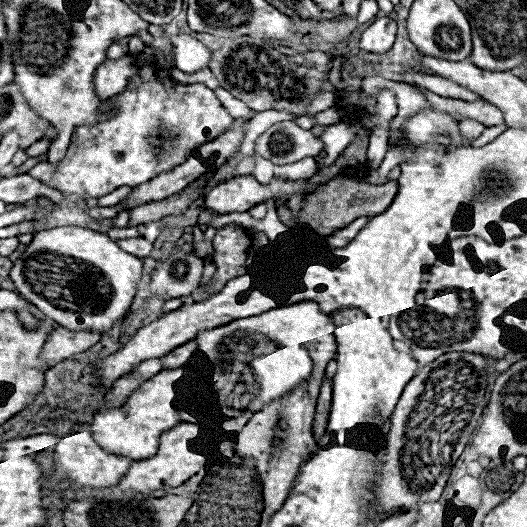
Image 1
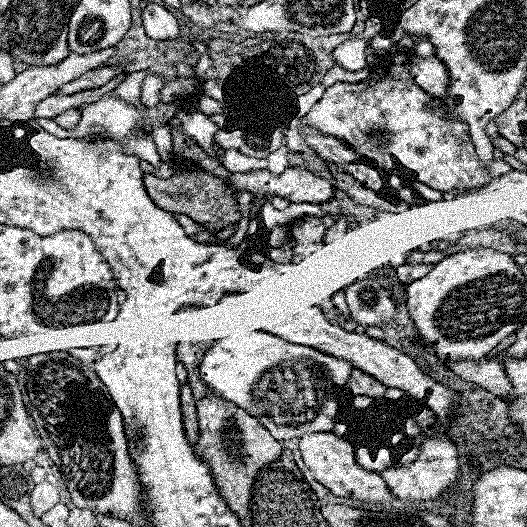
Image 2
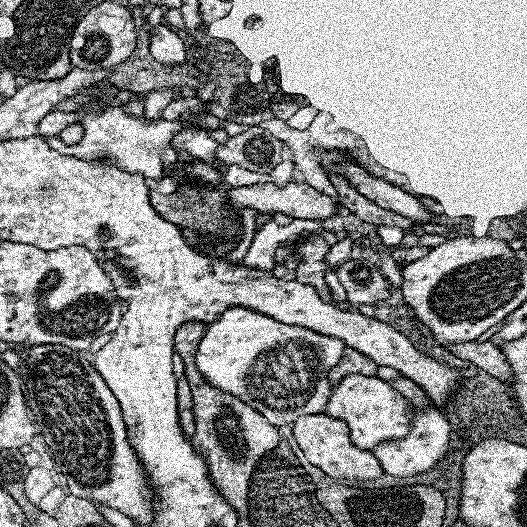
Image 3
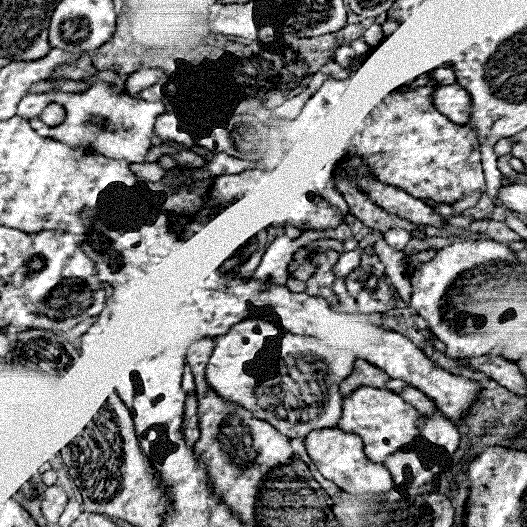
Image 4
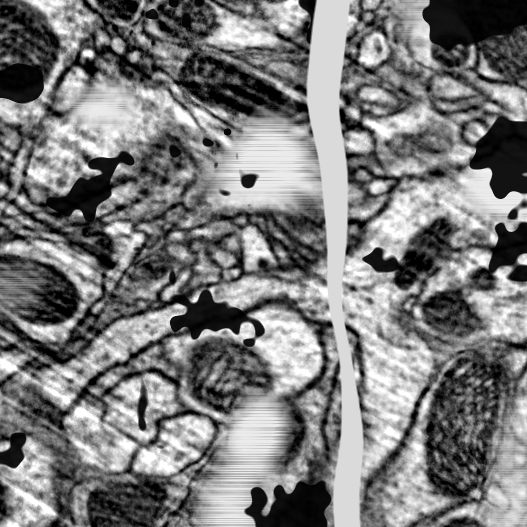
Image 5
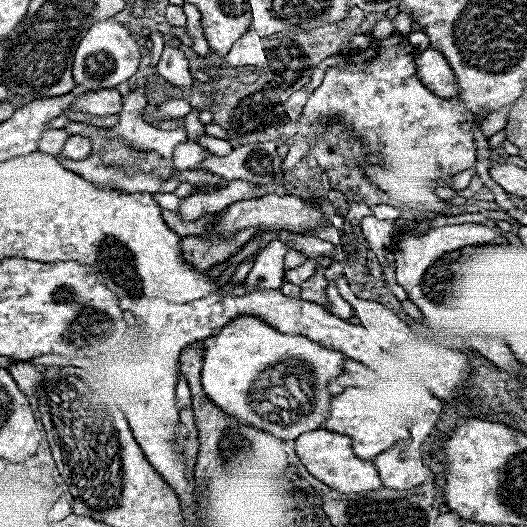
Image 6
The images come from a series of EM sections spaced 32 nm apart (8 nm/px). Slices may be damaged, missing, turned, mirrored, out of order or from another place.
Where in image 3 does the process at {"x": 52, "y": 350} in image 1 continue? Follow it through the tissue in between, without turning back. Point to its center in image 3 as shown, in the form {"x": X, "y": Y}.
{"x": 487, "y": 356}

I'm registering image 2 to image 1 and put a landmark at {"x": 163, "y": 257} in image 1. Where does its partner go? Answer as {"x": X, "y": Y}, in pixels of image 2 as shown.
{"x": 385, "y": 285}

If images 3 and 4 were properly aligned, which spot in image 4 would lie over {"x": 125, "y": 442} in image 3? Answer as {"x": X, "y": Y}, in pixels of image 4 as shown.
{"x": 134, "y": 451}

